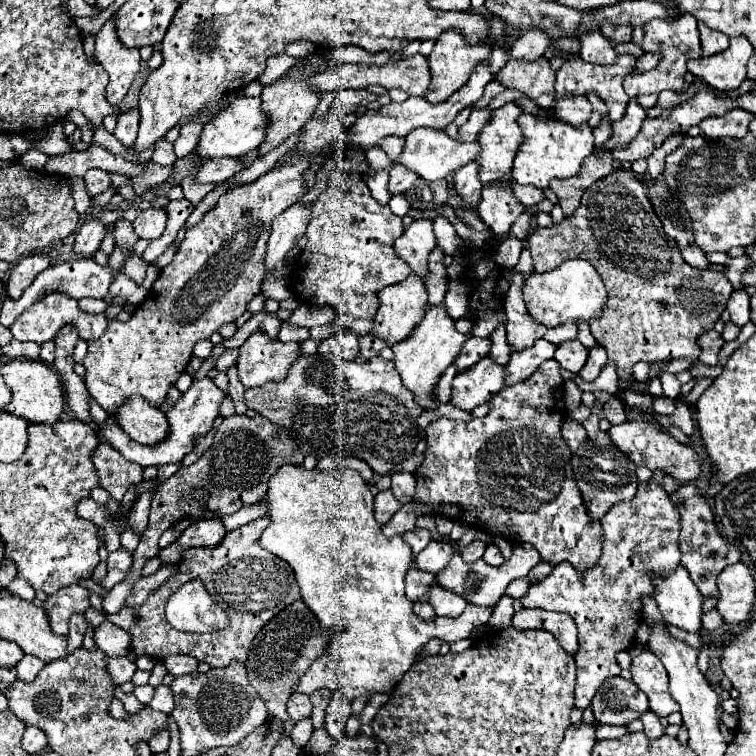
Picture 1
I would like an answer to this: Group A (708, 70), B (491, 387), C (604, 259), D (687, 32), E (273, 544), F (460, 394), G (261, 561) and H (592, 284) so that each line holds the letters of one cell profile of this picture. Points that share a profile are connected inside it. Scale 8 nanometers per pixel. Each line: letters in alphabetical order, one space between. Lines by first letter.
A
B F
C
D
E
G
H

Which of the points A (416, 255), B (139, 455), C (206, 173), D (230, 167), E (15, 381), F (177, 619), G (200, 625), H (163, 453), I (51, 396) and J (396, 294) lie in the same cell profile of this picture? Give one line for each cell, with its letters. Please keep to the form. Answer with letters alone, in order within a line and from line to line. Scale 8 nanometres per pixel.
A
B H
C D
E I
F G
J

